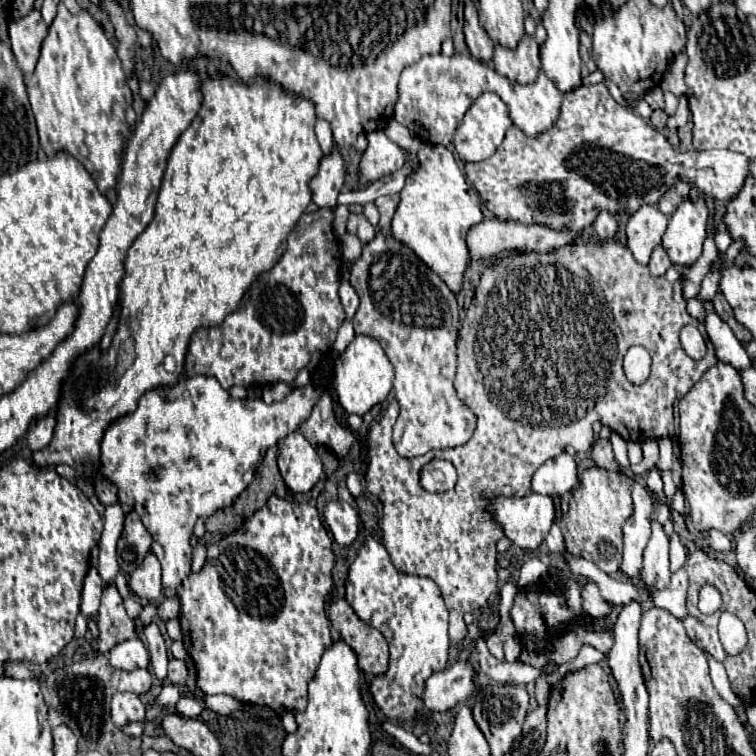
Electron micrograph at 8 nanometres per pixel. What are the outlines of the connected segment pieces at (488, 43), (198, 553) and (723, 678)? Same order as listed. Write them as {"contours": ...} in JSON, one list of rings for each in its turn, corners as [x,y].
{"contours":[[[[468,4],[464,8],[464,34],[466,34],[466,44],[472,58],[480,62],[490,62],[494,52],[494,42],[488,38],[486,30],[480,26],[474,4]]],[[[198,544],[194,548],[194,556],[192,556],[192,570],[200,572],[204,568],[204,562],[206,562],[206,548],[202,544]]],[[[704,652],[706,654],[706,658],[708,658],[708,664],[710,664],[710,676],[712,676],[712,682],[714,682],[714,688],[718,690],[718,694],[726,700],[726,702],[730,702],[734,708],[736,708],[736,712],[738,712],[738,704],[740,704],[740,698],[730,690],[730,682],[728,682],[728,676],[726,676],[726,670],[724,670],[724,664],[722,662],[718,662],[718,660],[714,660],[708,652]]]]}

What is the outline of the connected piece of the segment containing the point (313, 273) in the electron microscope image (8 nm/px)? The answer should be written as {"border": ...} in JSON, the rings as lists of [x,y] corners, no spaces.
{"border":[[[336,206],[318,208],[312,214],[302,214],[302,218],[288,236],[288,248],[284,256],[274,264],[272,270],[262,274],[252,284],[252,288],[244,294],[238,310],[228,314],[220,326],[200,328],[194,334],[184,366],[188,376],[212,374],[214,378],[218,378],[224,390],[230,390],[234,384],[248,388],[248,386],[270,386],[276,382],[290,382],[302,368],[310,364],[314,352],[326,352],[334,344],[336,332],[346,318],[338,298],[342,260],[338,240],[332,228],[334,210]]]}

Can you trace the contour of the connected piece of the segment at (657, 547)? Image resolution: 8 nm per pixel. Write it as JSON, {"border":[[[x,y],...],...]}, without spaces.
{"border":[[[652,520],[652,536],[644,550],[644,566],[642,566],[642,580],[650,588],[664,588],[670,582],[668,544],[670,540],[662,524]]]}

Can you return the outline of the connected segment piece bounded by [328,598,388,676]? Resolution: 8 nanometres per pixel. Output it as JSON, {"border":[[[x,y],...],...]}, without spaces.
{"border":[[[336,598],[328,608],[330,624],[338,630],[338,634],[350,644],[358,654],[358,666],[374,676],[386,674],[388,670],[388,642],[384,642],[382,634],[360,622],[352,606],[348,606],[346,598]]]}

